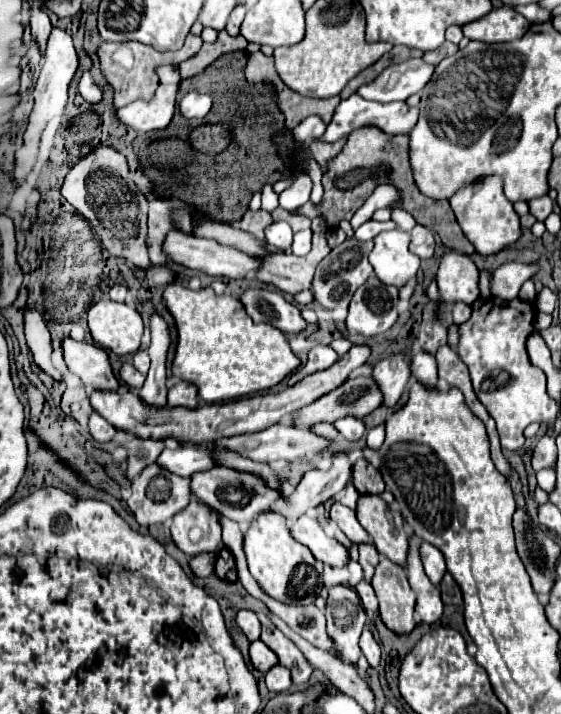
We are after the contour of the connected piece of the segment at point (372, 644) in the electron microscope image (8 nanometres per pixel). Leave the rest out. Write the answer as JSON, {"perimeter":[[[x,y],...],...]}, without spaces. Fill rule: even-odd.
{"perimeter":[[[364,629],[364,631],[362,631],[362,637],[360,637],[360,649],[362,649],[364,657],[368,659],[370,667],[378,667],[378,663],[380,663],[380,647],[378,647],[374,635],[370,633],[370,629]]]}

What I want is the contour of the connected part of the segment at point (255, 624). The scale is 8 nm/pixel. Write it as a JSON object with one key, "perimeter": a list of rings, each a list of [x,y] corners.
{"perimeter":[[[244,609],[244,611],[238,611],[236,623],[238,623],[238,627],[244,631],[244,635],[248,637],[248,641],[260,639],[260,629],[262,629],[262,625],[260,625],[260,621],[258,621],[258,617],[256,617],[254,611],[246,611],[246,609]]]}

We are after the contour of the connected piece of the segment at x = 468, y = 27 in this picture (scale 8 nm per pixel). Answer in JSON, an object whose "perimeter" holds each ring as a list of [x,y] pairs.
{"perimeter":[[[502,3],[500,7],[492,7],[492,11],[476,21],[470,21],[462,27],[464,31],[464,37],[466,39],[476,39],[476,41],[484,41],[484,43],[504,43],[504,41],[514,41],[514,39],[520,39],[526,31],[528,31],[530,23],[526,17],[522,17],[518,11],[516,11],[516,5],[512,3]]]}

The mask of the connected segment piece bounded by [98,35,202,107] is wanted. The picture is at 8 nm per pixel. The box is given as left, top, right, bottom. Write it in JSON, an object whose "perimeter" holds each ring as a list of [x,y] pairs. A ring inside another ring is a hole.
{"perimeter":[[[188,35],[184,47],[176,53],[160,53],[154,47],[142,45],[138,41],[124,41],[124,43],[104,41],[98,47],[98,59],[100,59],[102,75],[106,77],[106,81],[114,89],[114,107],[122,107],[124,103],[130,103],[130,101],[136,101],[136,99],[152,97],[159,85],[156,67],[160,67],[164,63],[180,63],[180,61],[192,57],[194,53],[198,53],[200,47],[202,47],[202,39],[194,37],[194,35]]]}

